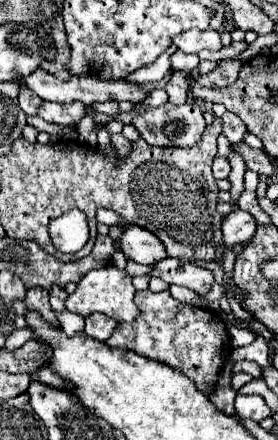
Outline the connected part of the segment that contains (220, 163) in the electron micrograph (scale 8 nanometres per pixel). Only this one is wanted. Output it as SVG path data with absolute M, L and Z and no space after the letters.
M217 156L215 162L213 162L213 176L215 176L215 178L227 178L229 172L231 172L229 162L227 162L225 158L219 158L219 156Z

